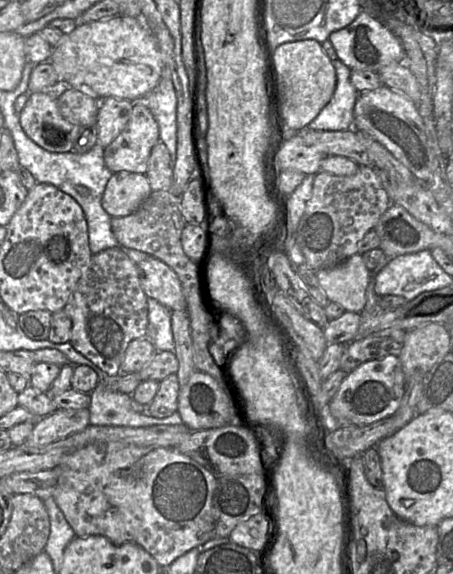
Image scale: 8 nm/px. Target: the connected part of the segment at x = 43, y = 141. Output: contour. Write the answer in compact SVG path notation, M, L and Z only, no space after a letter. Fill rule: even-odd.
M43 91L31 93L26 105L19 114L19 121L26 135L37 145L50 152L65 153L72 151L75 139L80 133L80 127L84 126L72 124L61 115L57 103L57 92Z

